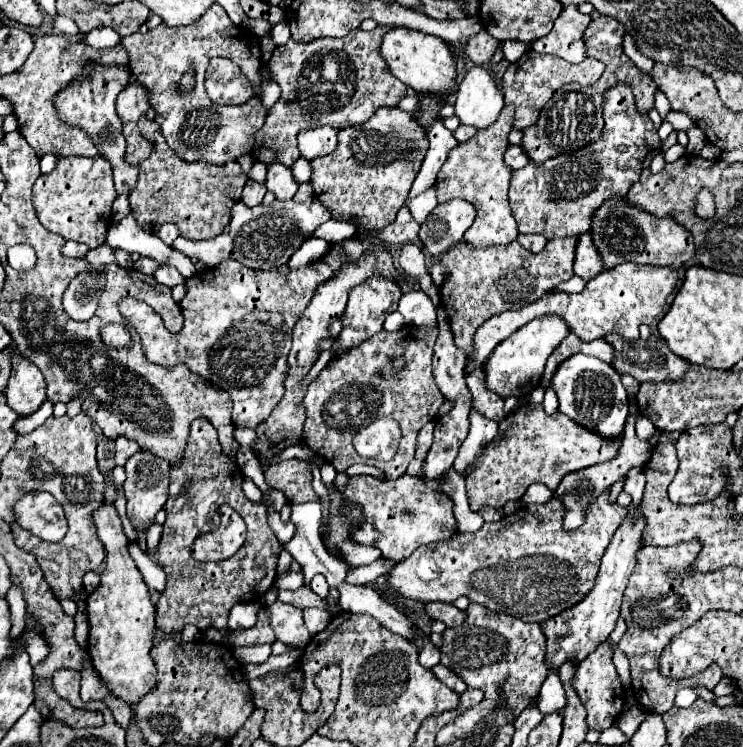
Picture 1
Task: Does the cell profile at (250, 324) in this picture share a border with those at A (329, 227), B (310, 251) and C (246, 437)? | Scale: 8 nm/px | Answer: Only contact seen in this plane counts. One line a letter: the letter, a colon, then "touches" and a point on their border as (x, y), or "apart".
A: touches (348, 238)
B: touches (311, 262)
C: touches (244, 427)

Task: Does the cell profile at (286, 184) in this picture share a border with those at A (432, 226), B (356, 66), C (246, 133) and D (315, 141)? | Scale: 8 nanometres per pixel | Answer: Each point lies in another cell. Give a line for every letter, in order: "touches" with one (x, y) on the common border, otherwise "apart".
A: apart
B: touches (280, 164)
C: apart
D: apart

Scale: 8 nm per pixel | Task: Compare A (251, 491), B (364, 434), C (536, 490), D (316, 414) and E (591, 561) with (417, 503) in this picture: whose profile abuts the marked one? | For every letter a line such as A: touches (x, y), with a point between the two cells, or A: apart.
A: apart
B: apart
C: apart
D: touches (397, 477)
E: touches (426, 544)

